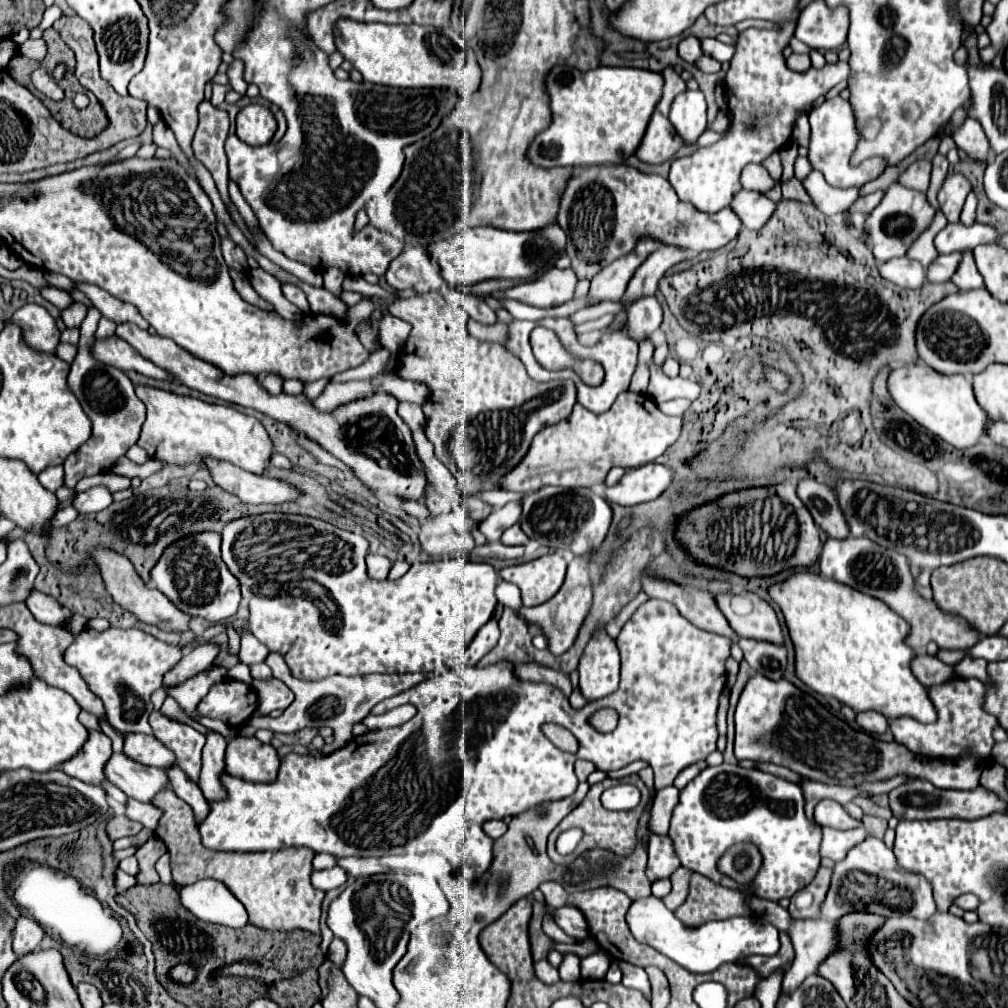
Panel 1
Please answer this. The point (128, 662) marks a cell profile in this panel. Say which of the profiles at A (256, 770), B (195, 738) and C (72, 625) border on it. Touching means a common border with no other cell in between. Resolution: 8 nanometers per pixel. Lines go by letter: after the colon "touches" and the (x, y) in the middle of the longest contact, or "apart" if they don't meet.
A: apart
B: touches (150, 723)
C: touches (80, 631)

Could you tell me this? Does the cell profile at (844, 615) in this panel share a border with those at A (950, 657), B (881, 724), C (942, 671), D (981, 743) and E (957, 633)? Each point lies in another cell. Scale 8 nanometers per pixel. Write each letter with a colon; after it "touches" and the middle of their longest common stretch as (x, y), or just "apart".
A: apart
B: touches (876, 712)
C: touches (914, 673)
D: touches (918, 721)
E: touches (885, 603)

